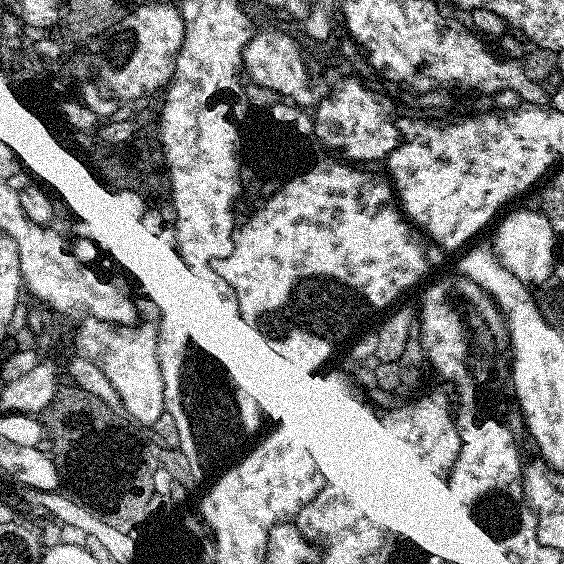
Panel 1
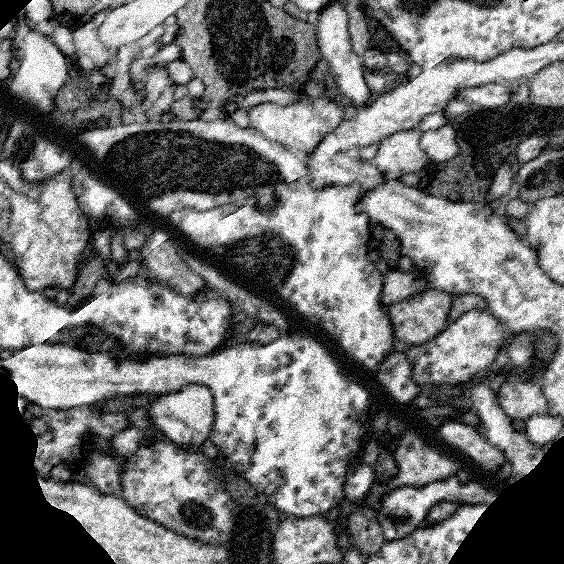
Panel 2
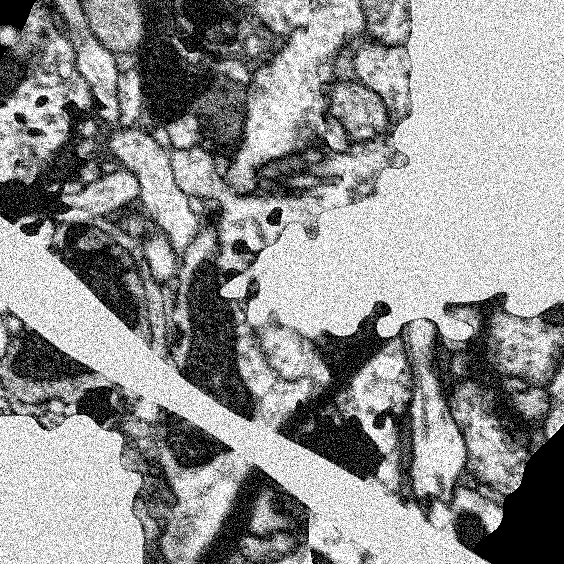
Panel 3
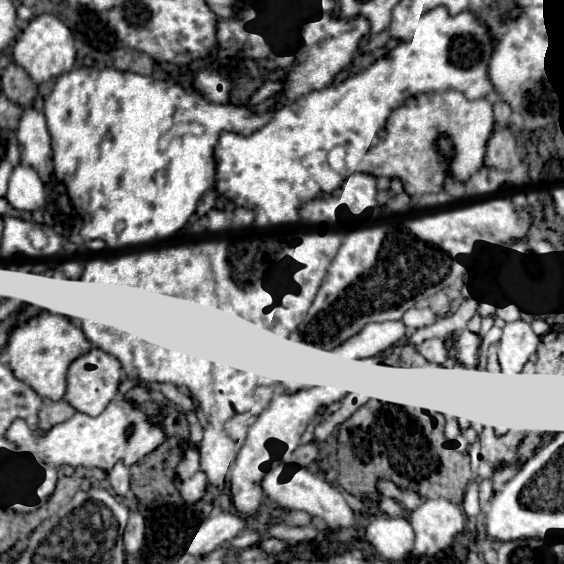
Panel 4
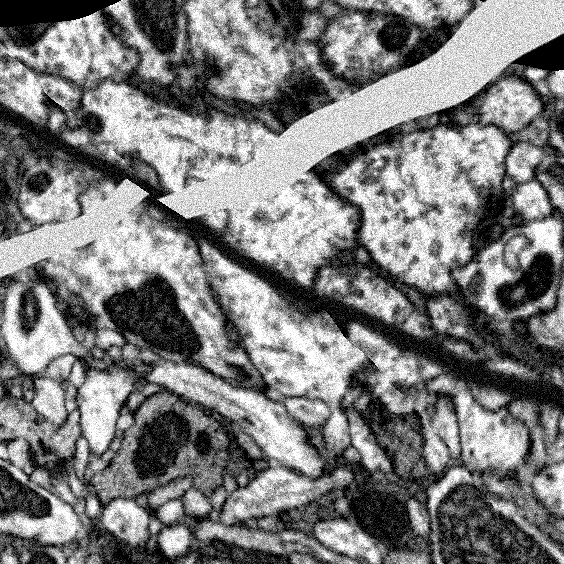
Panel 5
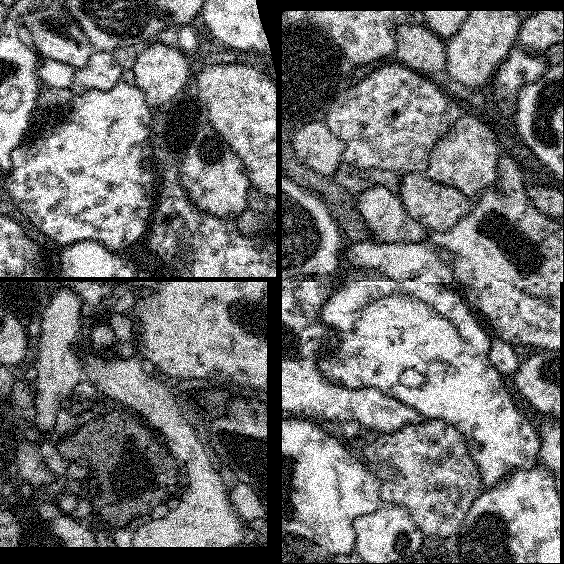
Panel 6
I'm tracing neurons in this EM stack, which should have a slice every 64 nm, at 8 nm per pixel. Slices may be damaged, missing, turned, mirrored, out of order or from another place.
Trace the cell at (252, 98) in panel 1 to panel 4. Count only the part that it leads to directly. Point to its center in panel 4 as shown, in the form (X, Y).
(53, 413)

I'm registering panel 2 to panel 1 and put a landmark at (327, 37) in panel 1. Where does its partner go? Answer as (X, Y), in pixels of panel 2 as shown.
(466, 400)

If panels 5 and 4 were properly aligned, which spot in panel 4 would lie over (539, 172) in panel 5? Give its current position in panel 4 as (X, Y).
(16, 152)

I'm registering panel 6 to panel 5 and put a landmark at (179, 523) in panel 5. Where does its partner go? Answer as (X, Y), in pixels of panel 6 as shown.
(44, 483)

